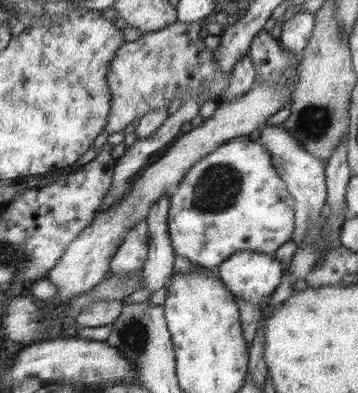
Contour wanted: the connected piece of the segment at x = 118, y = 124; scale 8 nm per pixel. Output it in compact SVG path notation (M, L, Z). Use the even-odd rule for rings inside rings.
M203 20L189 24L177 21L163 30L145 32L136 41L121 44L115 58L111 60L107 75L109 89L112 92L112 112L105 132L122 132L128 124L138 122L149 112L168 107L175 98L181 98L181 102L187 101L191 97L197 97L201 91L207 93L207 100L219 102L223 98L225 89L229 87L231 72L221 72L221 68L217 66L216 54L207 48L205 40L200 36L201 28Z

